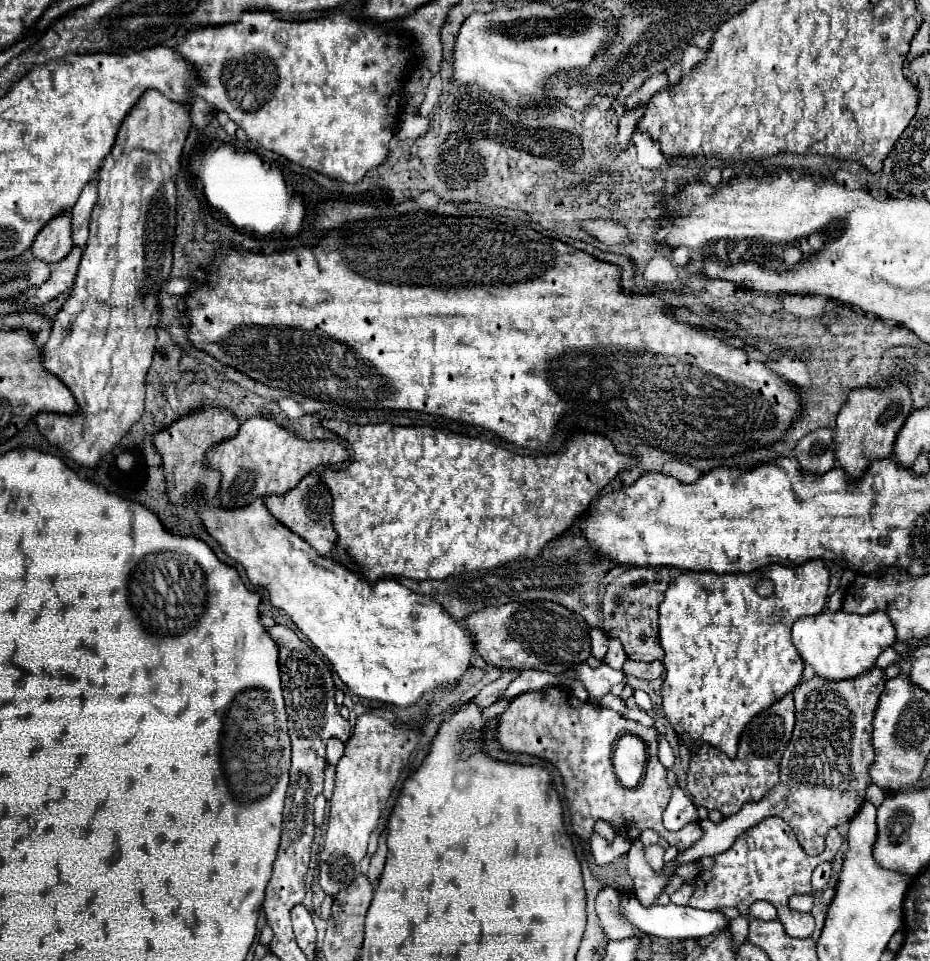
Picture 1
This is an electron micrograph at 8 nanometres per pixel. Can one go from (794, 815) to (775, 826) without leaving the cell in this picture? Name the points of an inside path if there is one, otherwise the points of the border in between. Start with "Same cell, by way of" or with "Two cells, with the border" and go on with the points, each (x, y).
Two cells, with the border (737, 837), (742, 832), (746, 832), (748, 828), (754, 827), (758, 822), (765, 820), (768, 816), (781, 816), (790, 825), (802, 848), (808, 853)

